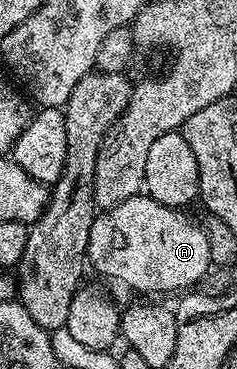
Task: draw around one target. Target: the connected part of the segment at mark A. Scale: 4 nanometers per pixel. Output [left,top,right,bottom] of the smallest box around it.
[87,195,213,295]

